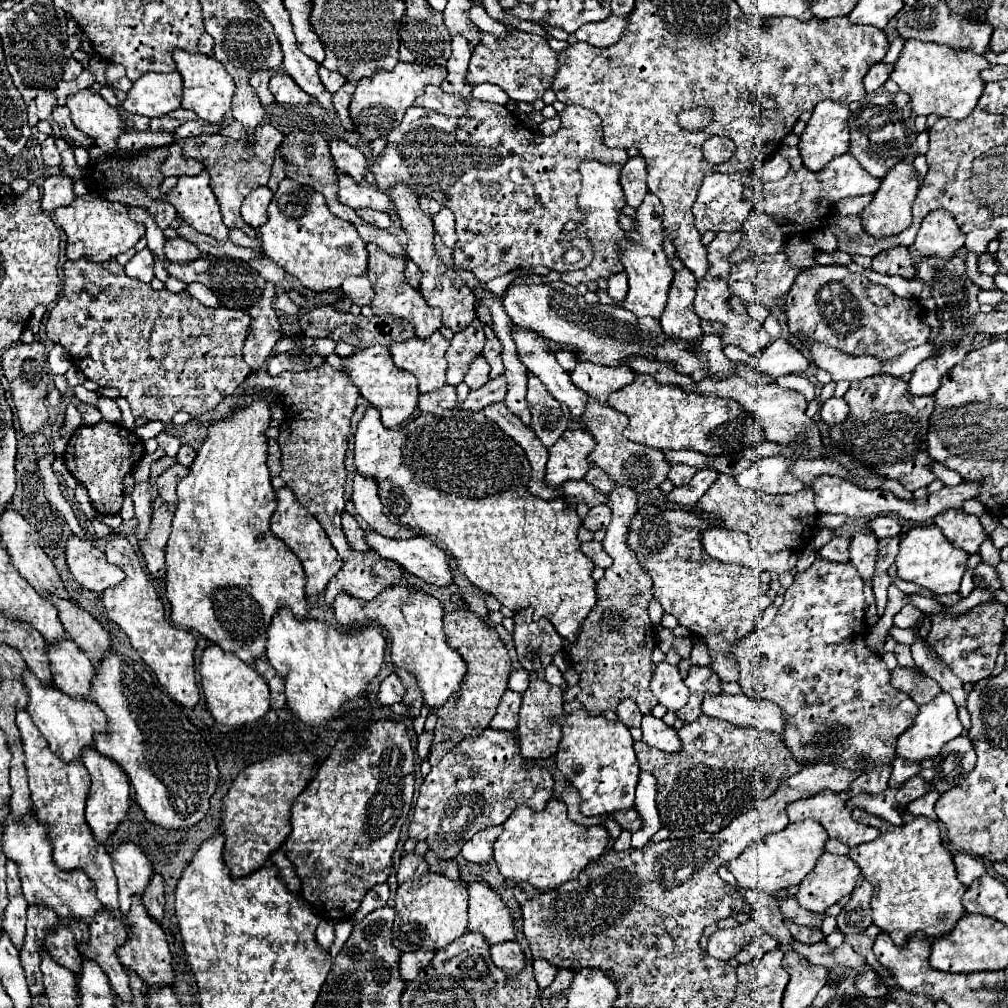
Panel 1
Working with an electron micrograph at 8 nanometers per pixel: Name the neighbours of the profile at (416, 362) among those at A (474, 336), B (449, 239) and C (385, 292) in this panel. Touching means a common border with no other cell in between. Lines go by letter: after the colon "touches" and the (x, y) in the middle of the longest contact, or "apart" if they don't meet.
A: touches (446, 361)
B: apart
C: touches (426, 337)

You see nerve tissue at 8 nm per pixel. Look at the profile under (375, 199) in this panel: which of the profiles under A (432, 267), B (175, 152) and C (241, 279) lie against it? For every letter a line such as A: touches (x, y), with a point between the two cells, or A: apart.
A: touches (390, 199)
B: apart
C: apart

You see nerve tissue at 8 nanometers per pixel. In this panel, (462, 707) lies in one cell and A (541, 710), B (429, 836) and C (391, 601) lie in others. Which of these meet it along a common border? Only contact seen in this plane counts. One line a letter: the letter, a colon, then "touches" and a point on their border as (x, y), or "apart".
A: apart
B: touches (458, 745)
C: touches (458, 653)

